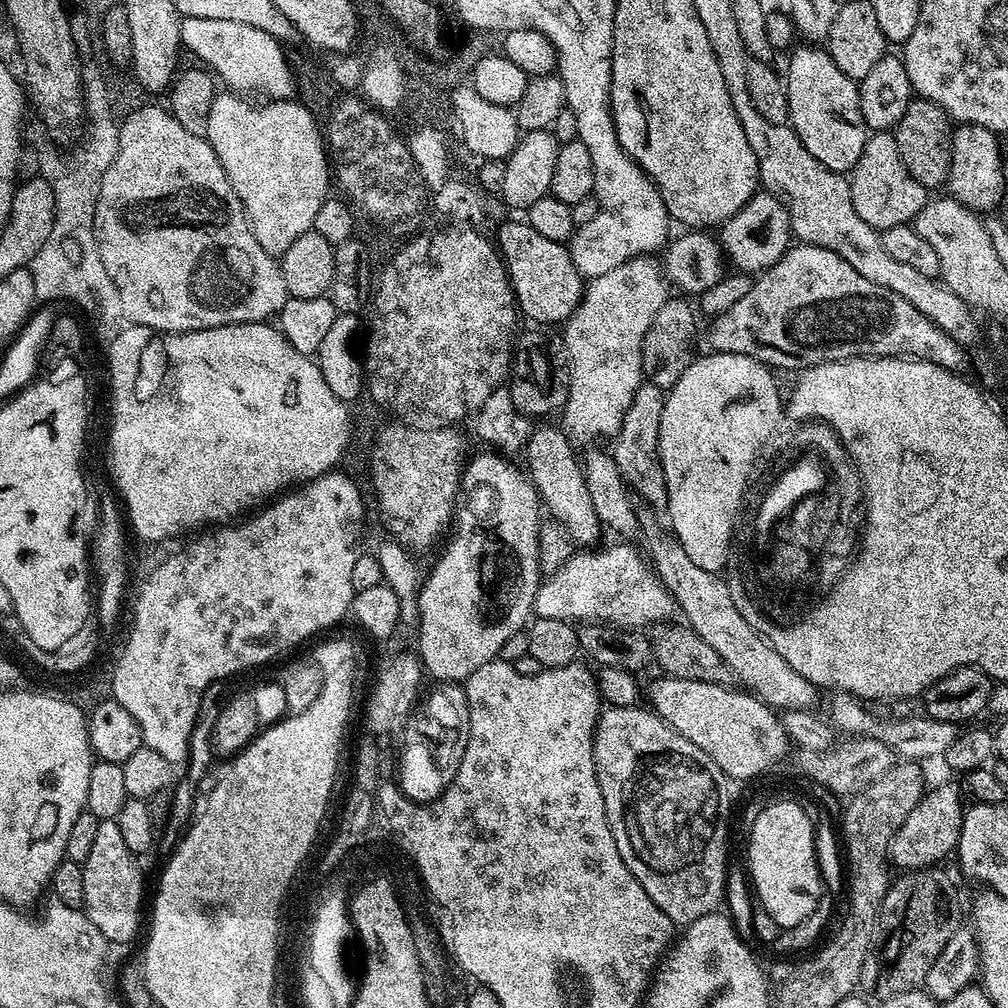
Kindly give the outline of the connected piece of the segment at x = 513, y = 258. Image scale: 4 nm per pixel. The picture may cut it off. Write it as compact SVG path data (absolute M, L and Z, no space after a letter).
M508 220L500 228L500 233L494 236L495 243L498 245L500 259L503 260L505 268L508 269L508 281L512 283L512 293L516 295L516 306L521 313L524 312L532 320L537 320L537 325L552 326L559 325L567 321L572 312L580 304L584 296L586 287L585 277L580 275L578 266L574 266L574 258L568 244L550 242L550 238L545 238L543 234L538 234L526 222L520 224L516 220Z

